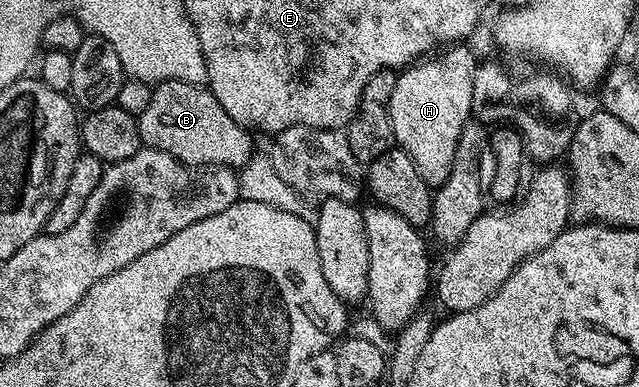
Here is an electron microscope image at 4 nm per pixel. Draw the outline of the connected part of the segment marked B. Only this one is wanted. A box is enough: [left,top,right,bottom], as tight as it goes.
[138,79,254,169]

